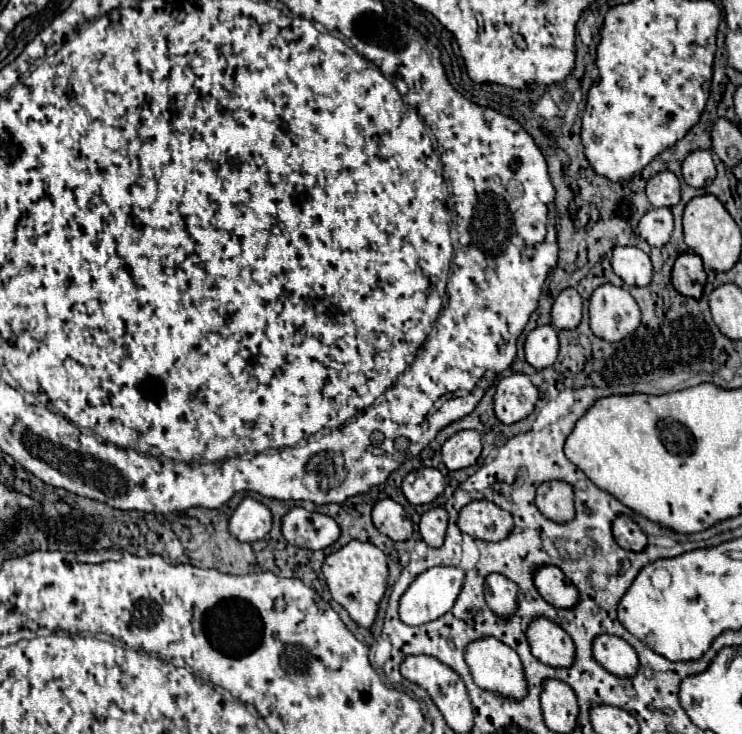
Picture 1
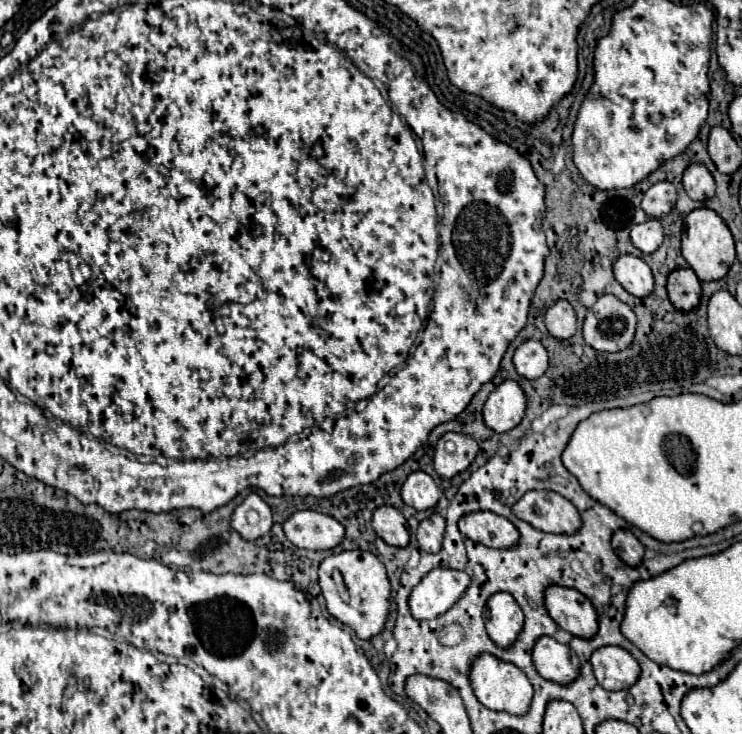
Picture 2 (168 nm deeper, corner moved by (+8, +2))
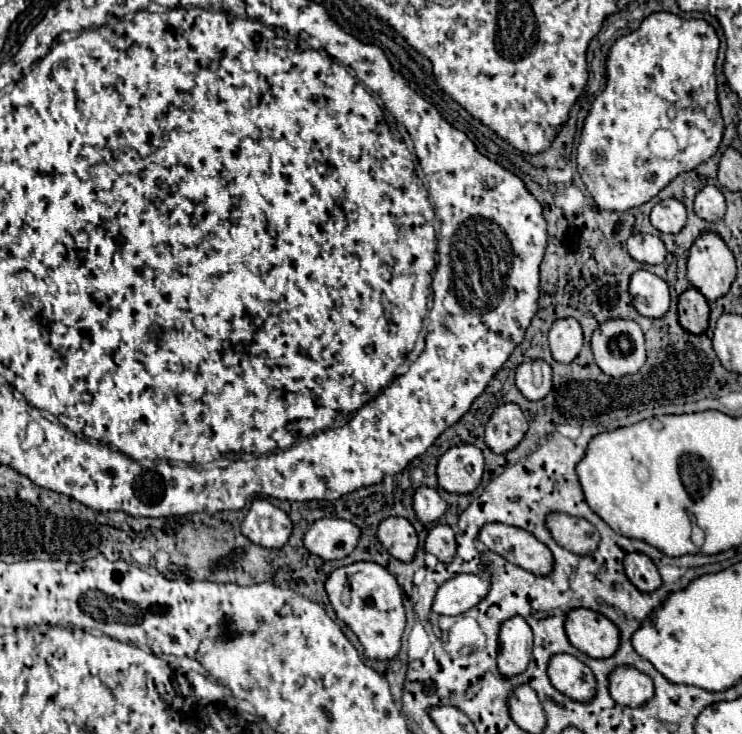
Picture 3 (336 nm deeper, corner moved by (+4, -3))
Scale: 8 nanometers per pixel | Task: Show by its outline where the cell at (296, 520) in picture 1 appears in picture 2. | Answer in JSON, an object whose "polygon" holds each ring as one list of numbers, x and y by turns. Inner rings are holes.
{"polygon":[[298,511,284,521,286,537,300,549,328,551,342,543,344,527,330,515]]}

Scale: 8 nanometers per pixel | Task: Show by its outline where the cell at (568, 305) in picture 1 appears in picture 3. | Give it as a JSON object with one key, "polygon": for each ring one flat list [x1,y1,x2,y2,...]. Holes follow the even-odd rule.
{"polygon":[[560,318,552,324,548,334,550,350,554,360,572,362,582,348,582,328,576,318]]}

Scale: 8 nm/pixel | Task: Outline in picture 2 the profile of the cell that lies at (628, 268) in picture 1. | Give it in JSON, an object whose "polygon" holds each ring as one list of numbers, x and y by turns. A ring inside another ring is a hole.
{"polygon":[[622,255,614,263,616,281,634,297,648,297,654,291,654,275,650,267,634,255]]}

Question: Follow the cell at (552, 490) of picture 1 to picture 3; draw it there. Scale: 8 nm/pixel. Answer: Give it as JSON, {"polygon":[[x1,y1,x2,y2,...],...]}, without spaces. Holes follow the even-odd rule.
{"polygon":[[550,512,546,516,546,528,562,548,576,554,594,552,600,542,598,530,588,520,564,512]]}

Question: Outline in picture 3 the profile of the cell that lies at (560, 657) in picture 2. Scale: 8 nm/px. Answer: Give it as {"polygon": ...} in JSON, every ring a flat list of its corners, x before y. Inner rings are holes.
{"polygon":[[554,654,550,658,548,678,556,690,576,702,588,702,596,692,596,678,592,676,592,670,570,654]]}

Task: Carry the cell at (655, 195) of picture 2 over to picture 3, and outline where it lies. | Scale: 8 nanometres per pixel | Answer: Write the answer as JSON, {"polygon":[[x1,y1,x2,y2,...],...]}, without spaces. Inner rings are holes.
{"polygon":[[664,198,650,212,650,222,654,228,666,234,676,234,686,224,686,208,676,198]]}

